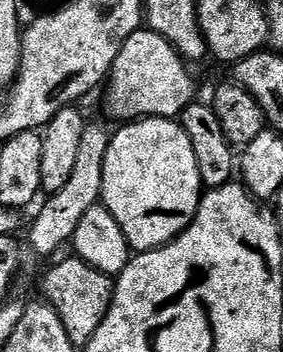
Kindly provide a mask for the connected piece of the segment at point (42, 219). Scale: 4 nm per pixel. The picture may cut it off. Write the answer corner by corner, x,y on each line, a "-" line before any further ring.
85,123
82,143
78,145
75,165
66,186
51,193
45,199
48,201
35,209
36,217
33,218
32,229
28,232
28,248
34,259
47,261
54,254
54,250
58,250
58,246
71,244
74,230
78,230
78,222
82,222
82,214
87,214
95,204
101,203
106,150
110,150
112,138
113,133
107,132
102,125

